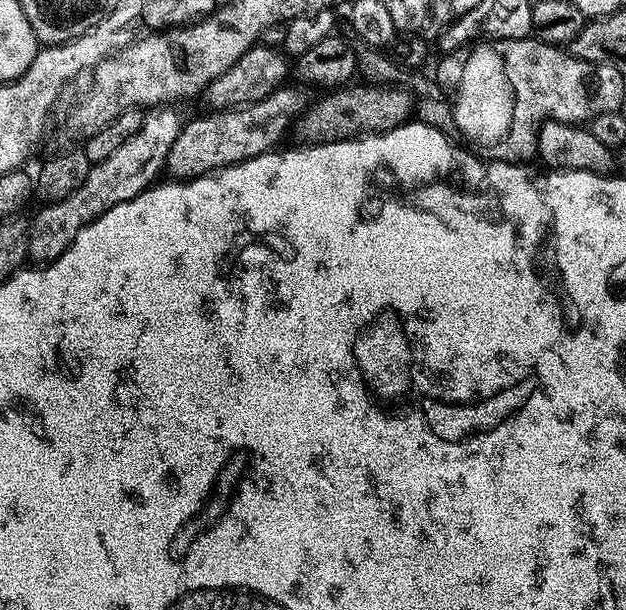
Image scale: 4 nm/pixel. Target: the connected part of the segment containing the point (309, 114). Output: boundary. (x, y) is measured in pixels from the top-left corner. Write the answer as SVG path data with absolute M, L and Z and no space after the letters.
M348 84L332 89L324 98L308 105L293 123L295 142L305 146L320 146L326 142L346 142L348 138L361 138L368 134L383 134L403 125L413 114L413 98L399 86L372 86Z

